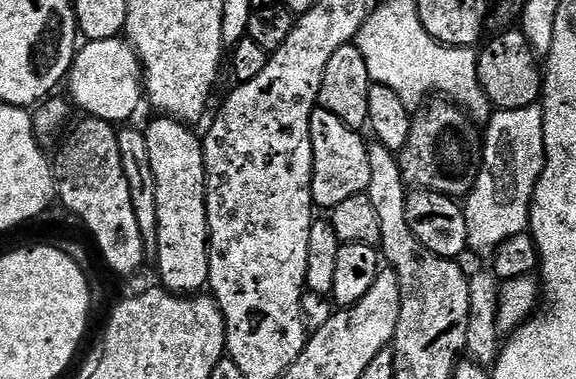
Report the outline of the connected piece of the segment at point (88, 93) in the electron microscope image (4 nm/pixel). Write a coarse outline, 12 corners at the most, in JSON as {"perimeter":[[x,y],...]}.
{"perimeter":[[124,38],[91,39],[67,76],[86,116],[125,125],[143,68]]}

